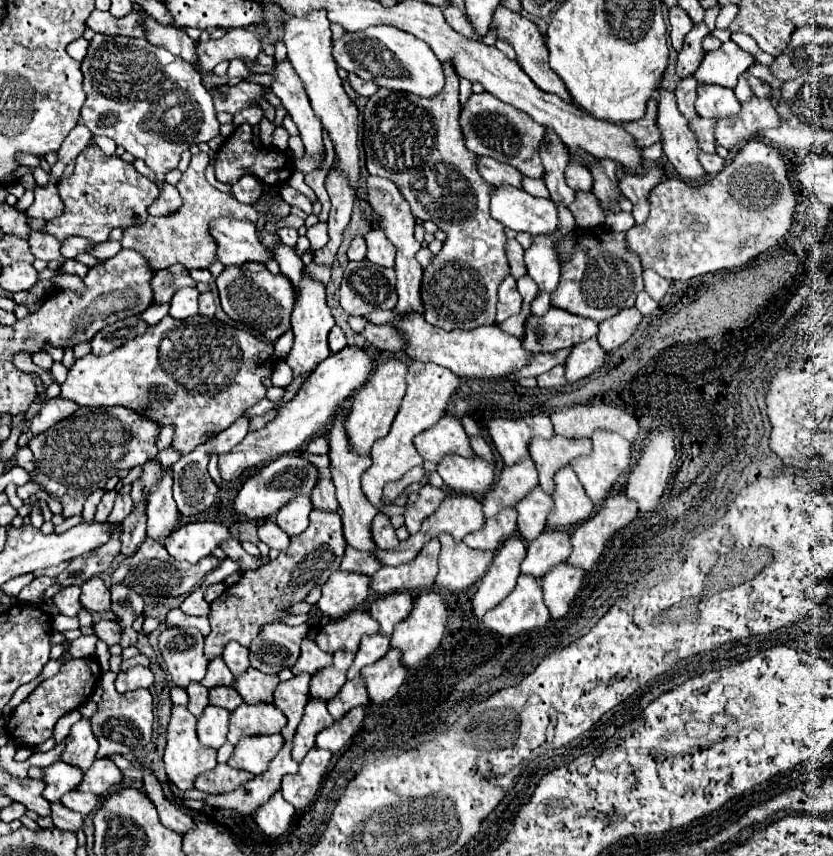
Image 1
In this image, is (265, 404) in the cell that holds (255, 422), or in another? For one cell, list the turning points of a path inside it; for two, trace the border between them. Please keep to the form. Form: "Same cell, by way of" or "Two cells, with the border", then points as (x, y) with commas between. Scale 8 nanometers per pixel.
Two cells, with the border (249, 419), (276, 410)

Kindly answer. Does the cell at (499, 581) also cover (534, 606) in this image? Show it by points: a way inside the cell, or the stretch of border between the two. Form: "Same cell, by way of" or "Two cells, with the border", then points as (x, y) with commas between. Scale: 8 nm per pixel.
Two cells, with the border (483, 622), (484, 615), (495, 609), (496, 605), (499, 605), (512, 593), (521, 574)

